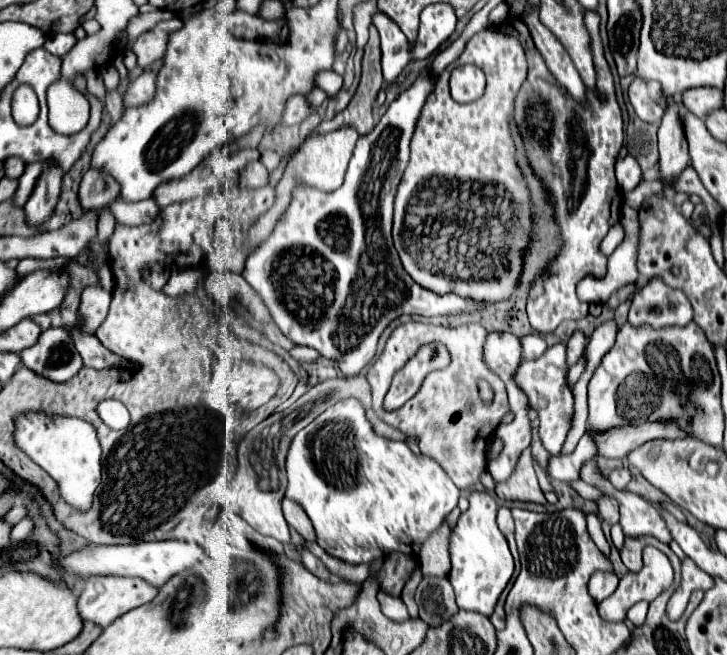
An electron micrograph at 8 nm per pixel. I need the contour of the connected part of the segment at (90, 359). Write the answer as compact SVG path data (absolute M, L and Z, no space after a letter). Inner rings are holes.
M74 330L74 344L76 344L76 350L80 352L80 356L84 360L84 366L90 366L90 368L96 368L96 370L136 368L138 366L136 362L110 352L106 346L102 346L102 342L96 336L78 334Z

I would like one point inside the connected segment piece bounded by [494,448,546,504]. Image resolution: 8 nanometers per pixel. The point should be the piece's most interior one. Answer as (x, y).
(523, 486)

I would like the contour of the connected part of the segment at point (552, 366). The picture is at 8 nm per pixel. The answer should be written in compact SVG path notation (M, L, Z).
M566 342L554 344L538 360L522 362L522 366L518 368L518 374L516 374L516 382L522 390L526 390L528 398L530 398L530 406L538 412L538 433L544 448L552 456L560 454L566 434L572 428L572 418L574 418L574 394L572 394L572 386L568 384Z

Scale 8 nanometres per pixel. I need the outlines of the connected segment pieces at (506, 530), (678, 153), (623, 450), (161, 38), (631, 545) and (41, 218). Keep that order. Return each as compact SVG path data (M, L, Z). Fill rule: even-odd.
M504 506L498 510L498 526L500 526L502 534L504 534L506 540L508 540L512 554L516 554L516 542L514 542L514 520L512 520L510 510L504 508Z
M672 100L666 108L658 130L658 150L660 150L660 172L662 180L670 182L688 166L688 142L682 124L682 108L680 100Z
M646 422L638 426L626 426L626 428L616 428L606 434L598 434L598 452L604 458L624 458L630 450L638 448L640 444L656 438L686 438L688 434L672 424L672 422Z
M172 18L168 22L158 22L150 32L144 32L134 42L134 54L138 56L138 66L148 68L152 62L160 60L166 54L168 36L176 30L180 30L184 22L180 18Z
M642 536L642 538L628 538L624 540L624 546L620 550L620 556L622 556L622 562L626 564L626 568L630 570L640 570L642 568L642 548L646 544L652 544L656 546L658 550L662 552L668 552L670 546L668 544L662 544L662 542L656 542L656 538L650 538L650 536Z
M52 162L50 168L42 174L28 204L24 206L28 226L42 226L46 220L50 220L62 192L63 175L62 168L58 168L56 162Z

